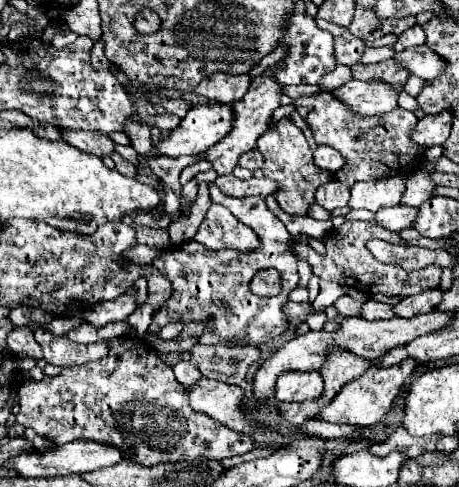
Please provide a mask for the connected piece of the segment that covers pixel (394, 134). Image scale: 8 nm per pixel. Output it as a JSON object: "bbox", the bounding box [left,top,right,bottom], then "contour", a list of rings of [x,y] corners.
{"bbox":[292,92,426,186],"contour":[[[320,92],[312,96],[302,96],[292,102],[294,110],[306,120],[312,136],[318,144],[328,144],[336,148],[344,158],[344,168],[336,178],[348,186],[358,180],[382,180],[390,176],[410,176],[422,168],[426,148],[420,148],[410,140],[412,128],[418,124],[414,112],[394,108],[382,116],[360,118],[346,104],[334,98],[330,92]]]}

